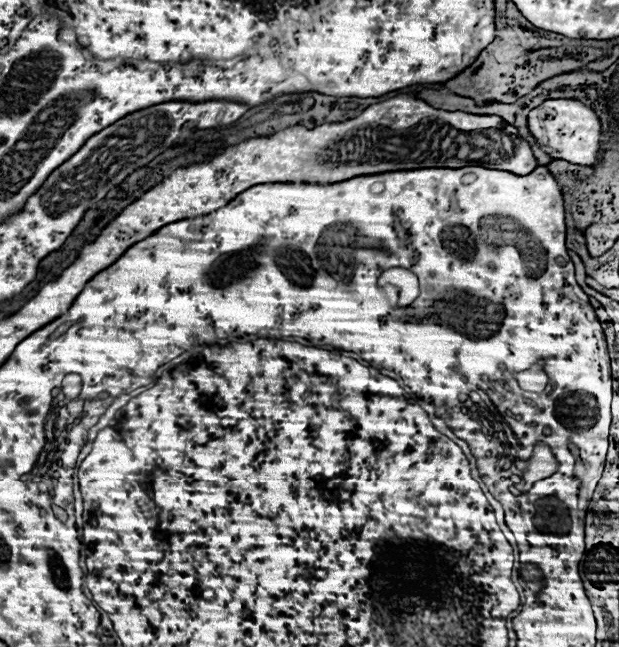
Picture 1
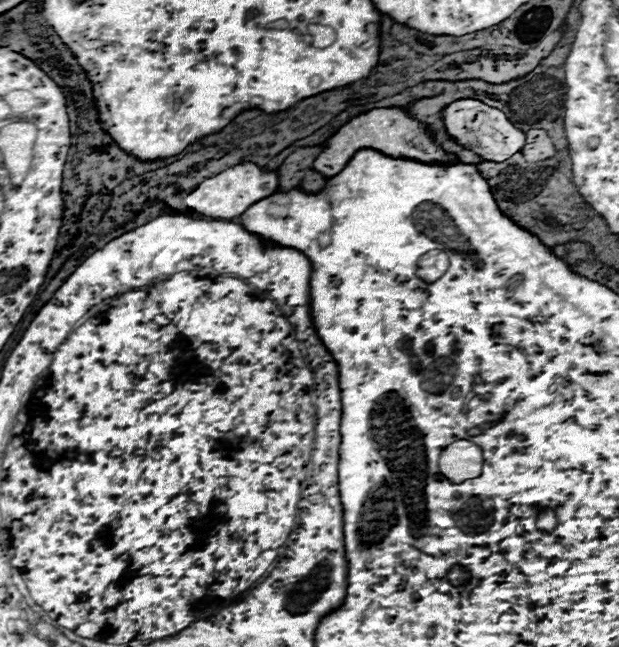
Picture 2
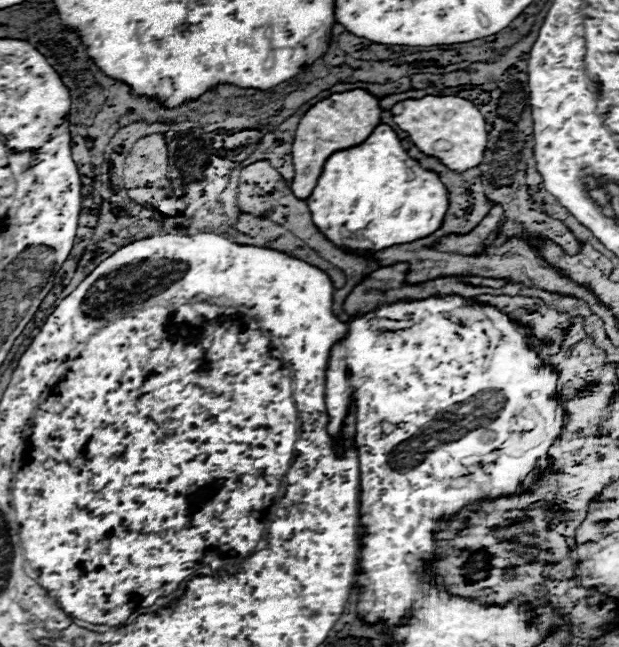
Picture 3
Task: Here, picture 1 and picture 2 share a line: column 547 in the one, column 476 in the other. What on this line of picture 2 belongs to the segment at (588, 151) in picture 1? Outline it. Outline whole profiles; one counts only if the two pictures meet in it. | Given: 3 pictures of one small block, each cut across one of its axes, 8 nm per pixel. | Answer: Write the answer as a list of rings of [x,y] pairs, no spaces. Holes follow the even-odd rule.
[[[456,100],[450,106],[446,106],[442,110],[444,122],[446,122],[446,130],[450,136],[454,136],[458,140],[458,144],[474,150],[476,154],[480,154],[484,160],[490,162],[504,162],[508,160],[512,154],[522,152],[524,144],[526,144],[526,132],[516,130],[516,126],[506,118],[504,112],[484,106],[482,102],[476,100]]]

